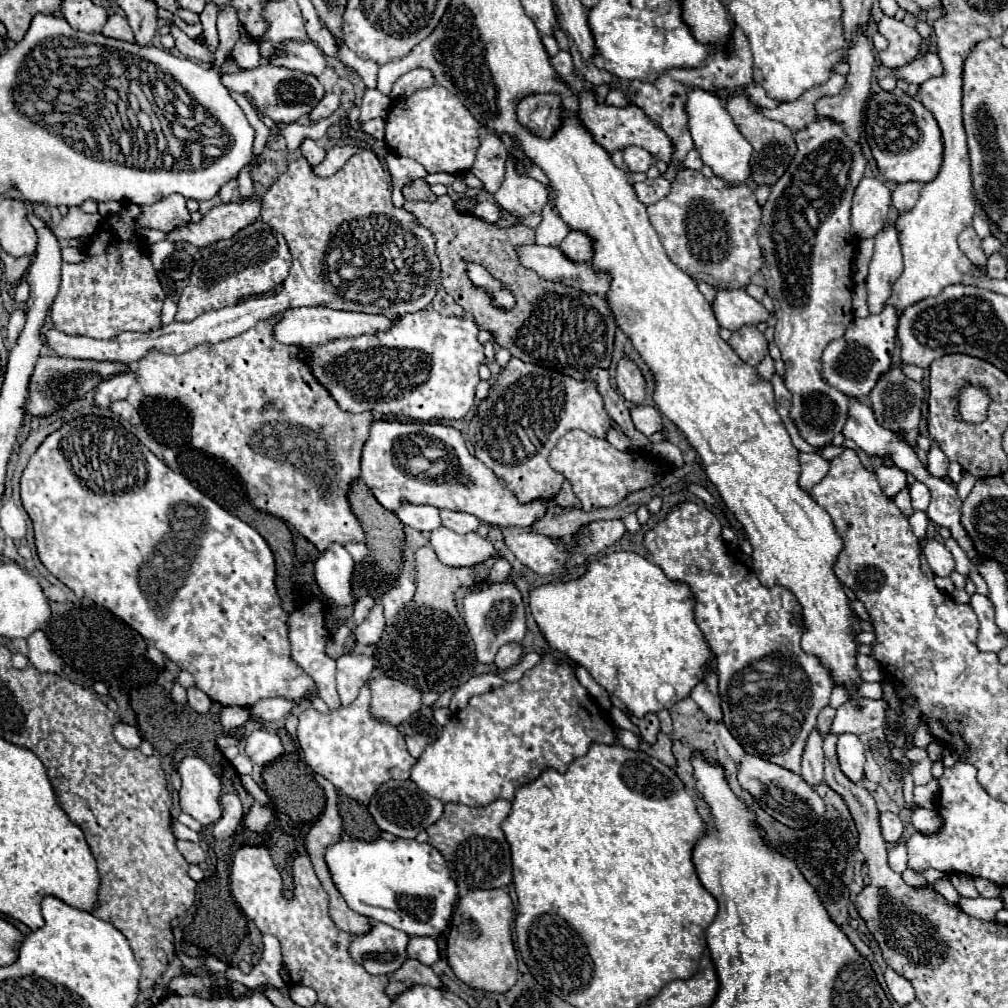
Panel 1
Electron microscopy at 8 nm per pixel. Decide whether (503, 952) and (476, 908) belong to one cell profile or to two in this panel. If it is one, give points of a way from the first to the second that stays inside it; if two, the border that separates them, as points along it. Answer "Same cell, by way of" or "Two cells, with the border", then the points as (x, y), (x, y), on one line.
Same cell, by way of (493, 932)

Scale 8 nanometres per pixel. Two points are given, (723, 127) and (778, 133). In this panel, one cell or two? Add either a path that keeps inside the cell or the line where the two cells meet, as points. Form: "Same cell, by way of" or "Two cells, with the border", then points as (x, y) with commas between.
Two cells, with the border (725, 102), (727, 112), (733, 119), (738, 131), (752, 146), (749, 183)

